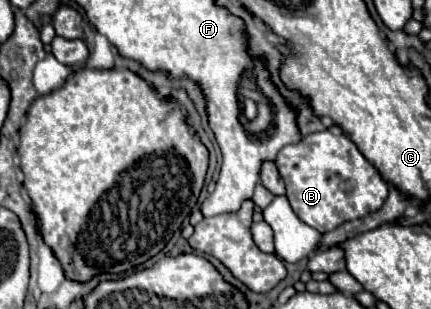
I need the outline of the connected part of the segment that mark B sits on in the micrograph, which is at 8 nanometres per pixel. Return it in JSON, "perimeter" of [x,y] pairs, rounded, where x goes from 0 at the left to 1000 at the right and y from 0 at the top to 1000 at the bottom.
{"perimeter":[[[768,421],[717,434],[689,466],[666,466],[643,498],[638,531],[661,583],[675,673],[708,725],[745,757],[777,744],[805,712],[842,706],[879,680],[903,628],[903,602],[828,472],[800,434],[773,434]]]}

